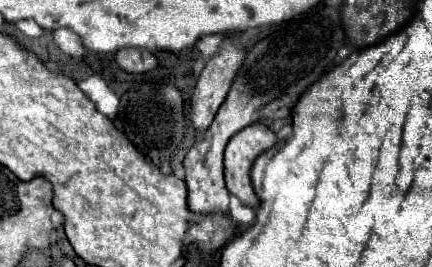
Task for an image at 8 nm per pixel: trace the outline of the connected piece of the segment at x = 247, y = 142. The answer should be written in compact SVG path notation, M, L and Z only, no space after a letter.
M251 124L237 132L225 148L225 172L227 190L237 196L245 206L259 206L251 182L251 168L259 154L267 152L277 144L277 136L263 124Z

